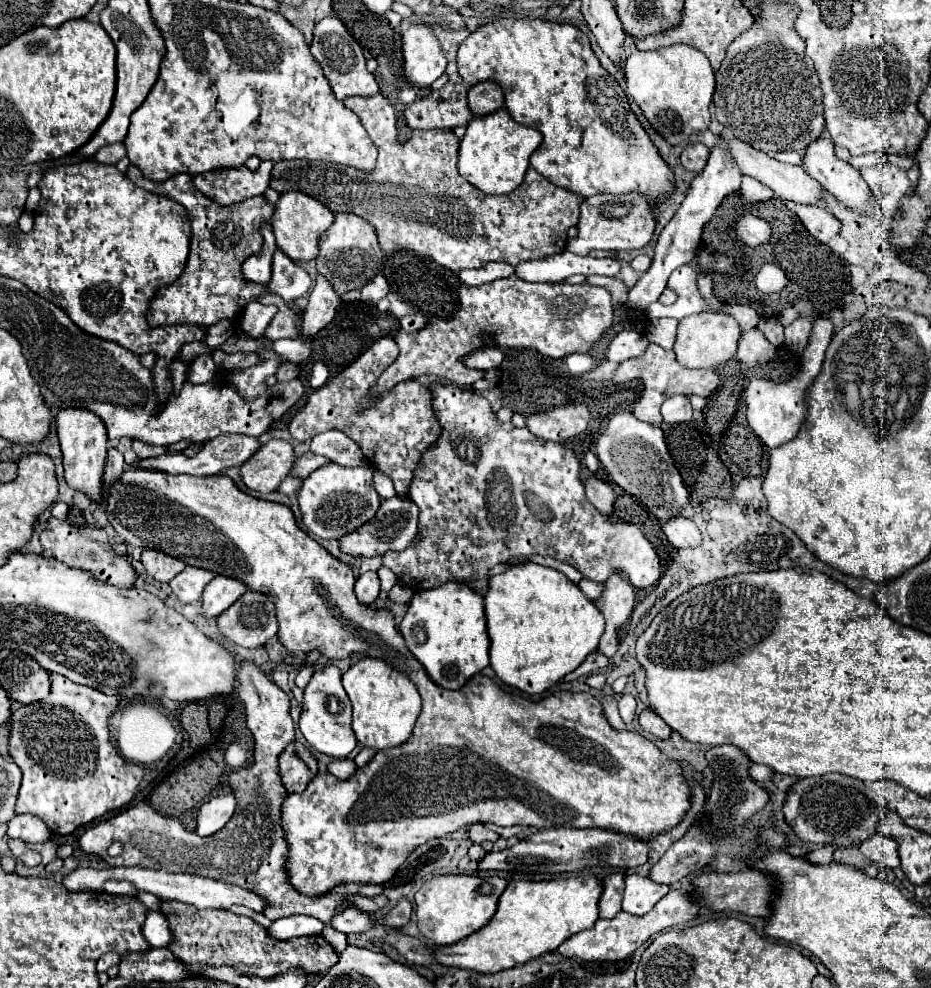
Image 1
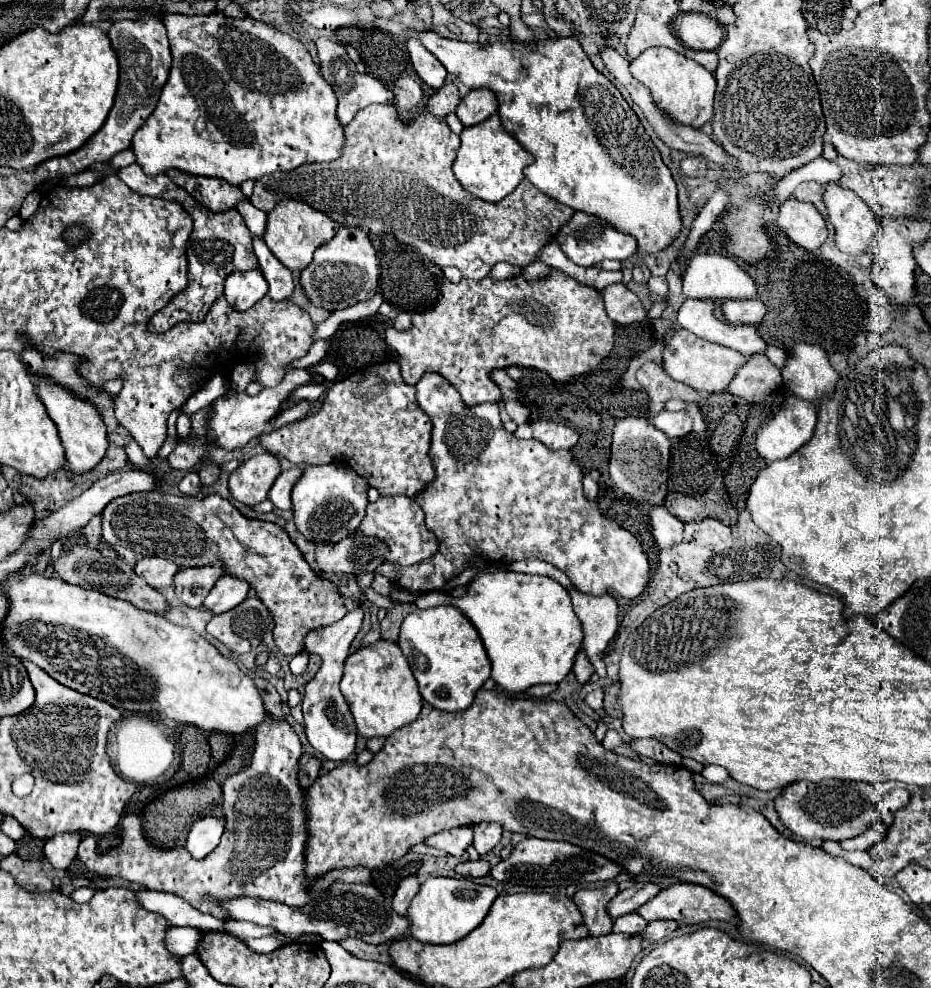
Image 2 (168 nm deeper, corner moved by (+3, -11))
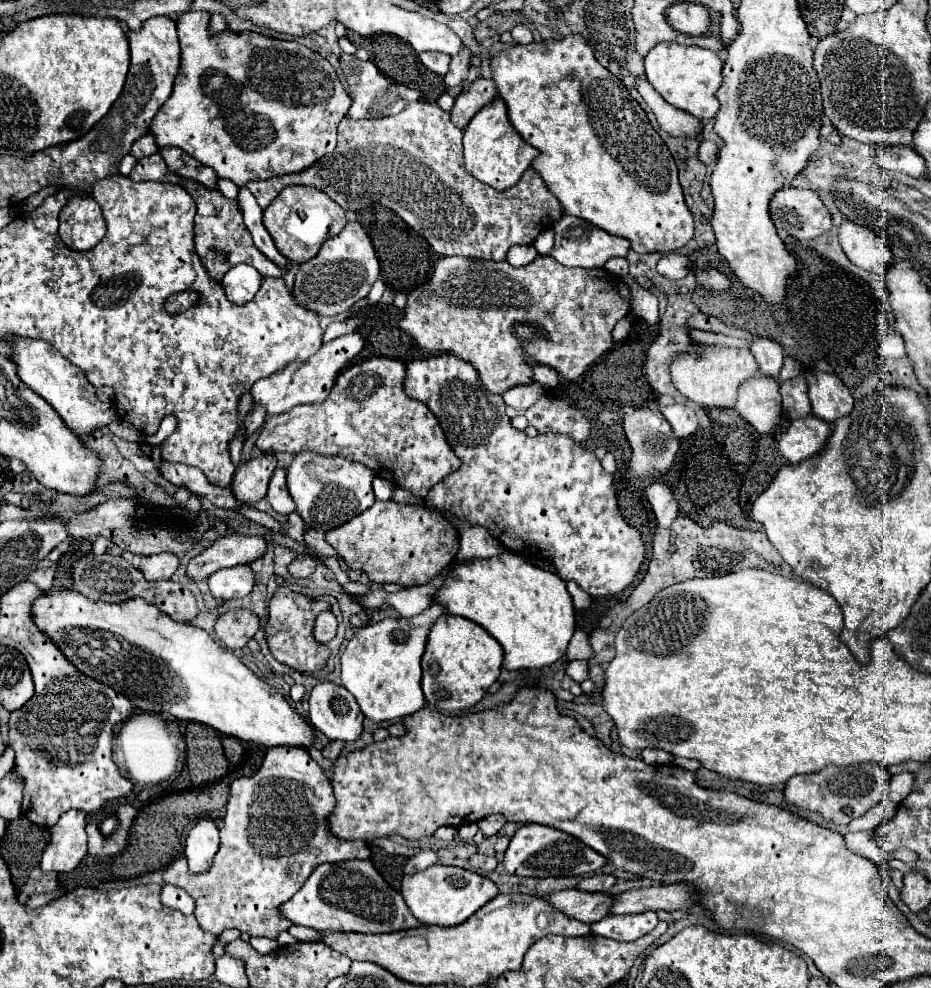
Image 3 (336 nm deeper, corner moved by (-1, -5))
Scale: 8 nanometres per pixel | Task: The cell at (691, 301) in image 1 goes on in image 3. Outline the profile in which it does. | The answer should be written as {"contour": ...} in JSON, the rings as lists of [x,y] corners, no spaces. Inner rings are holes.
{"contour":[[[753,336],[749,340],[749,350],[755,356],[759,370],[767,376],[779,376],[779,370],[783,366],[783,350],[777,342],[761,336]]]}

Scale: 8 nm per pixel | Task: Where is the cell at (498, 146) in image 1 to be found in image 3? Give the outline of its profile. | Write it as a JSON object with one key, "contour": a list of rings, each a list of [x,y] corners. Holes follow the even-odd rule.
{"contour":[[[495,98],[487,108],[479,110],[475,118],[467,124],[463,136],[465,148],[465,170],[475,176],[479,182],[493,186],[495,190],[507,190],[519,182],[523,172],[531,166],[531,160],[537,156],[537,150],[531,148],[511,126],[507,118],[507,108],[501,98]]]}

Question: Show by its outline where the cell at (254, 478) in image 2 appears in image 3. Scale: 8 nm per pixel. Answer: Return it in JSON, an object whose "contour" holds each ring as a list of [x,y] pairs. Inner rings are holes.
{"contour":[[[261,454],[259,458],[249,458],[243,462],[231,482],[231,490],[239,502],[255,504],[267,494],[269,480],[273,470],[277,468],[277,460],[273,454]]]}

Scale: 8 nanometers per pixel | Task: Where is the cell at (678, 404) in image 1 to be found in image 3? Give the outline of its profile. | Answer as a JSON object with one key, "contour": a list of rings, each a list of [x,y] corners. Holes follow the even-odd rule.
{"contour":[[[671,404],[671,406],[663,406],[661,414],[665,416],[665,420],[671,424],[673,434],[677,438],[687,438],[697,430],[697,416],[695,412],[685,406],[685,404]]]}

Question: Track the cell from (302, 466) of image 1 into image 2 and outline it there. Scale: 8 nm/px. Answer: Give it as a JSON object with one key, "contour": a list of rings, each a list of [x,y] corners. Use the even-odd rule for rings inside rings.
{"contour":[[[293,466],[293,468],[289,468],[289,470],[283,470],[283,472],[277,476],[275,484],[271,486],[267,500],[269,500],[275,508],[279,508],[279,510],[291,510],[291,488],[293,488],[295,480],[299,480],[301,474],[303,474],[303,470],[301,470],[299,466]]]}

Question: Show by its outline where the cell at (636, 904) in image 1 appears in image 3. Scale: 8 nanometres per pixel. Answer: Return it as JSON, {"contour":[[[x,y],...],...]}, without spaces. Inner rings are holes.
{"contour":[[[643,912],[643,914],[625,914],[625,916],[607,916],[595,924],[591,924],[593,934],[613,938],[613,940],[635,940],[647,934],[657,926],[657,914],[655,912]]]}

